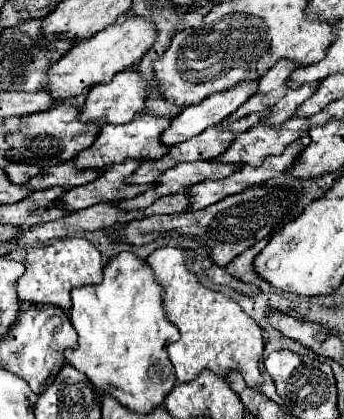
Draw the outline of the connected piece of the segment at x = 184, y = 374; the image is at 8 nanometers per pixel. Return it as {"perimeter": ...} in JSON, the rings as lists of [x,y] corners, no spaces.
{"perimeter":[[[166,245],[152,251],[146,261],[152,265],[158,281],[166,287],[166,313],[168,319],[180,329],[180,339],[168,345],[168,357],[176,369],[178,381],[190,381],[202,369],[212,369],[220,377],[224,377],[228,369],[236,369],[250,387],[258,387],[262,383],[258,371],[264,351],[262,329],[236,301],[220,291],[204,287],[198,281],[196,273],[190,269],[192,261],[196,261],[196,251]]]}

